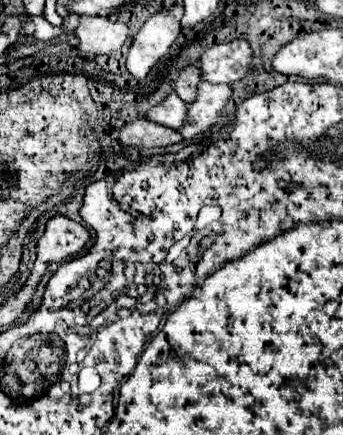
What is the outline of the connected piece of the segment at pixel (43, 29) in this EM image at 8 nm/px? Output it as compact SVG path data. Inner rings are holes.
M32 17L32 23L34 23L34 33L32 33L32 37L38 39L38 41L48 41L48 39L54 39L54 37L64 37L64 35L68 35L62 27L50 25L44 17Z

